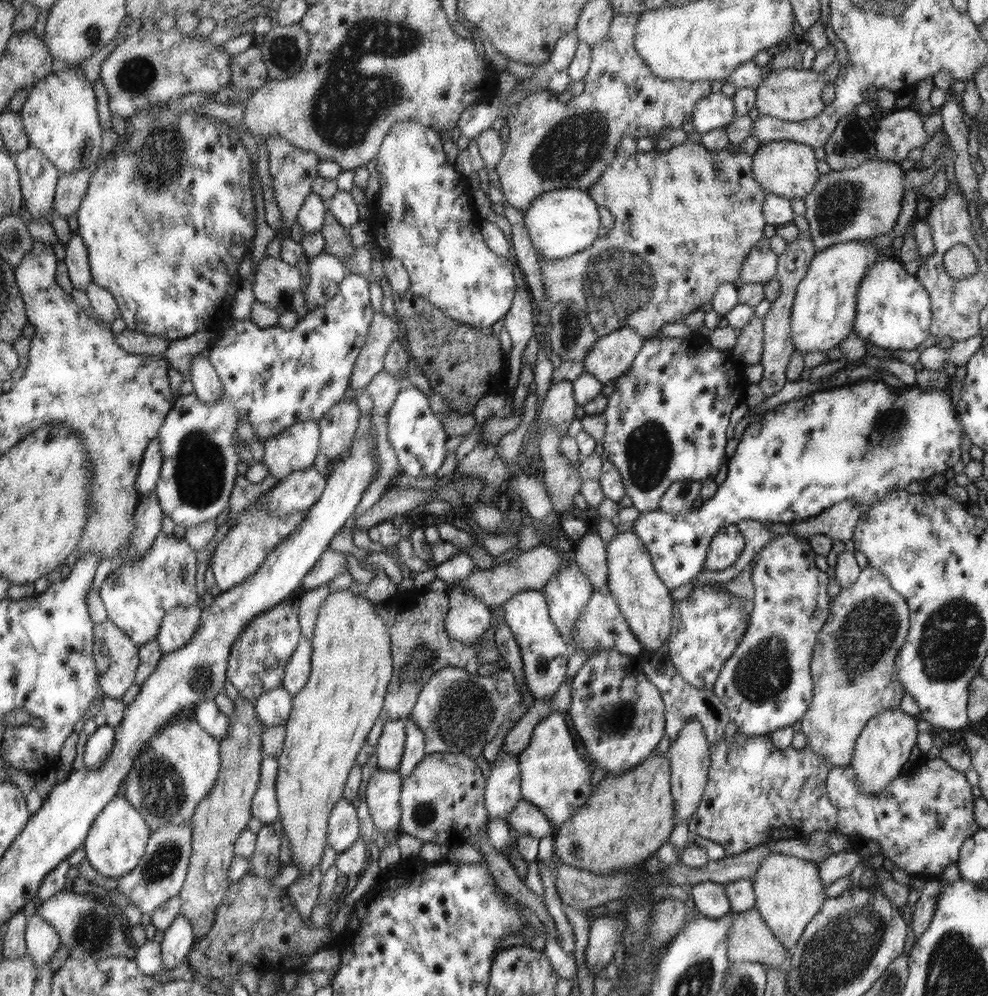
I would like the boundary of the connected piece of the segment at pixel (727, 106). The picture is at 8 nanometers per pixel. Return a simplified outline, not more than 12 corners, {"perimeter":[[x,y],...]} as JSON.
{"perimeter":[[718,91],[699,100],[691,122],[704,134],[726,128],[735,101]]}

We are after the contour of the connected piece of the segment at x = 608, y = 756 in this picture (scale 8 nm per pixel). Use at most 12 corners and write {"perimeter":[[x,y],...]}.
{"perimeter":[[609,648],[566,713],[592,764],[622,774],[666,732],[662,693]]}

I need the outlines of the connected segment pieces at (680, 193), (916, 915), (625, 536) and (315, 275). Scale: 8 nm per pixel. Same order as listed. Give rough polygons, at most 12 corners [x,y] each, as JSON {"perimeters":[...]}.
{"perimeters":[[[619,151],[588,189],[615,222],[539,257],[599,337],[740,285],[764,237],[754,157]],[[941,878],[926,882],[911,907],[916,941],[932,922]],[[634,530],[607,546],[607,588],[642,652],[674,627],[675,602]],[[322,252],[308,260],[306,312],[328,304],[347,266]]]}

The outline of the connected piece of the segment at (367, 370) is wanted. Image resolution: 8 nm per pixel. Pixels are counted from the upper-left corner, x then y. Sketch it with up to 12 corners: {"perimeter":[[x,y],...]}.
{"perimeter":[[382,310],[359,352],[351,388],[359,392],[384,368],[400,329]]}

